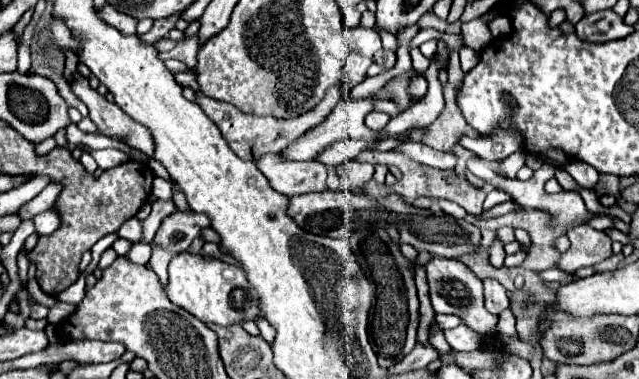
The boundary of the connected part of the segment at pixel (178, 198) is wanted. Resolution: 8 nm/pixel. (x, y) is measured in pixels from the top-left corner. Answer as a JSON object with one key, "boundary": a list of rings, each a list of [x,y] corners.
{"boundary":[[[172,180],[172,192],[173,192],[173,201],[177,207],[177,209],[181,212],[192,212],[187,205],[187,201],[185,196],[178,186],[178,184]]]}

